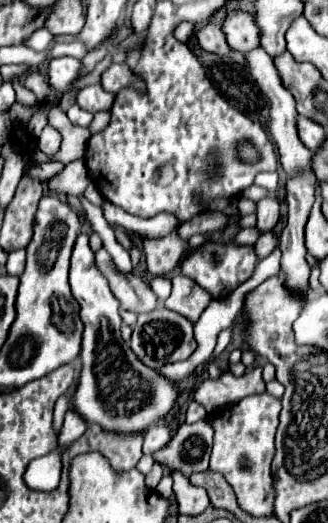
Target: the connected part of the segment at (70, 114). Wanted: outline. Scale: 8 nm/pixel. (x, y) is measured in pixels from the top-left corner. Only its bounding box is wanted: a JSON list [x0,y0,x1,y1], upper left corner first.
[67,104,93,128]

